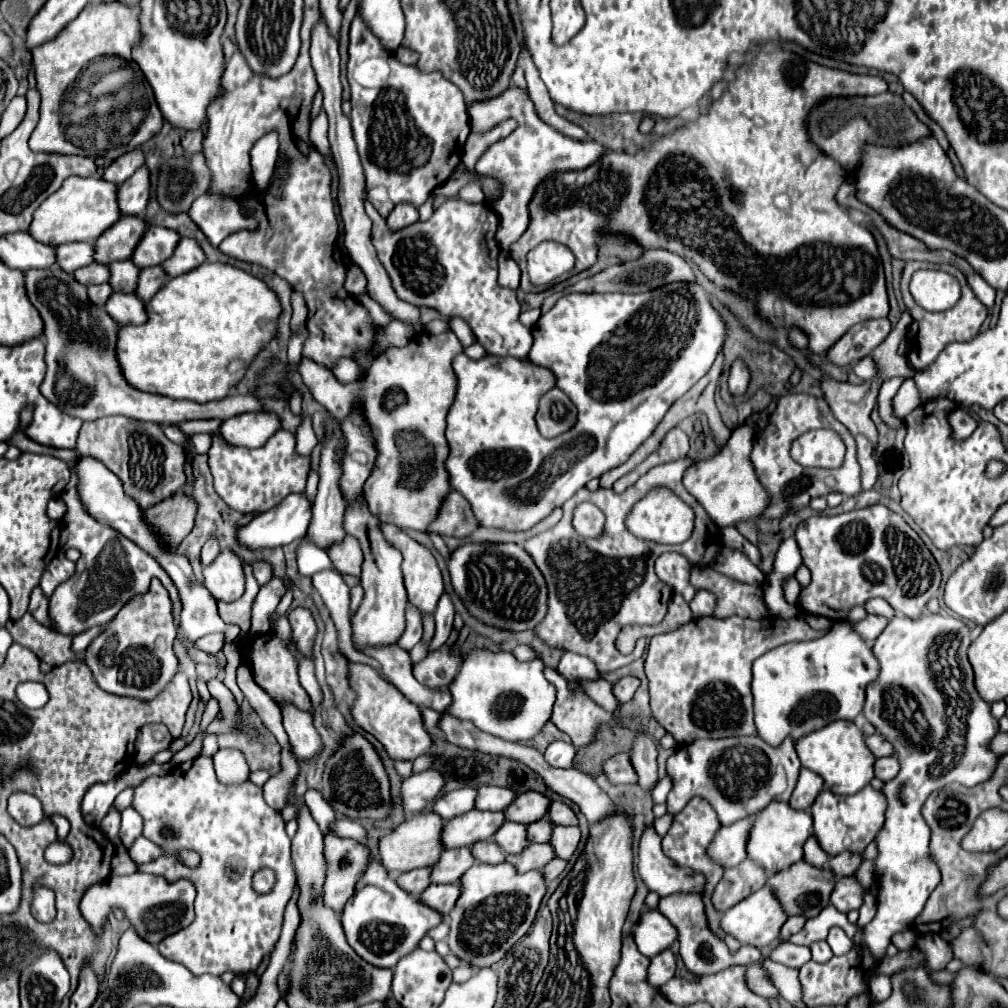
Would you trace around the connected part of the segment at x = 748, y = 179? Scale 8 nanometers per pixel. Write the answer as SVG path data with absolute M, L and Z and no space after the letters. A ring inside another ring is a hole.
M780 50L776 54L766 54L766 52L754 54L752 64L748 68L742 66L738 70L736 82L730 84L730 90L724 92L724 96L720 100L714 100L712 102L710 112L706 116L698 116L696 122L692 122L692 124L688 124L684 128L678 128L670 136L664 136L664 138L656 140L652 146L642 148L636 154L616 154L616 152L608 152L598 164L594 164L594 166L590 166L590 168L586 168L582 172L566 172L562 176L556 174L556 176L544 180L540 184L540 188L536 190L534 200L530 202L530 214L532 214L530 226L520 236L520 240L516 240L512 244L512 248L510 248L510 256L522 268L520 288L524 292L542 292L542 288L536 288L536 286L530 284L528 270L526 270L526 254L532 248L536 248L540 242L544 242L544 240L556 240L560 244L566 244L574 252L574 256L576 256L576 266L568 274L568 276L574 276L574 274L580 274L582 270L588 270L596 262L596 244L594 244L596 230L600 230L600 232L628 234L628 236L634 236L634 240L638 240L646 250L650 250L650 248L664 248L664 250L670 250L674 254L680 254L680 256L686 256L686 258L694 260L700 266L700 270L710 280L714 280L718 286L732 288L732 290L736 290L740 294L746 294L746 296L754 298L758 302L758 308L760 308L762 316L766 316L768 320L772 320L776 326L798 326L798 328L802 328L810 336L810 344L808 344L810 352L812 354L818 354L820 358L826 358L828 348L840 336L844 336L844 332L848 332L854 324L860 324L860 322L866 322L866 320L872 320L872 318L886 318L888 312L890 312L890 304L888 304L888 292L886 292L884 266L882 266L882 258L878 254L878 246L876 246L876 240L874 240L872 232L866 226L856 224L850 218L848 210L842 208L838 204L838 200L836 200L836 192L838 192L840 184L846 180L846 170L840 164L836 164L836 160L832 160L826 152L820 152L818 148L812 148L812 140L808 140L808 128L804 128L804 116L808 116L808 108L814 108L816 104L820 104L820 100L824 100L828 96L856 96L856 94L858 96L874 96L874 94L882 94L886 90L888 90L888 84L880 76L858 76L858 74L848 74L848 72L840 72L840 70L830 70L830 68L818 66L814 62L798 60L798 56L794 56L794 54L786 52L786 50ZM710 184L712 184L712 192L716 196L716 202L718 202L718 208L720 210L710 210ZM782 192L790 194L790 198L794 200L794 206L788 212L780 212L772 204L772 198L776 194L782 194ZM740 240L752 252L756 252L762 258L750 258L750 252L740 252Z

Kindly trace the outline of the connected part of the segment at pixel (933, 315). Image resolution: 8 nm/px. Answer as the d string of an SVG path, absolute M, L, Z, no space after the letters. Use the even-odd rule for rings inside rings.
M908 262L906 268L904 268L904 274L902 274L902 296L904 296L906 308L910 310L910 314L912 314L912 318L914 318L914 322L912 322L912 326L910 326L910 332L908 332L908 336L906 336L906 338L908 338L908 354L906 354L906 358L908 358L908 362L912 364L914 370L924 370L924 368L928 368L928 366L936 360L936 356L940 354L940 350L942 350L946 344L972 340L972 338L980 332L980 326L982 326L982 322L986 320L986 316L988 316L988 308L984 308L984 304L976 298L976 294L974 294L972 288L968 286L964 274L962 274L956 266L952 266L952 264ZM920 268L944 270L944 272L952 274L952 276L956 276L956 278L960 280L960 284L962 284L962 298L958 300L958 304L956 304L954 308L944 310L944 312L928 312L928 310L920 308L920 306L914 302L914 298L912 298L910 290L908 290L908 284L910 284L912 274L914 274L916 270L920 270Z

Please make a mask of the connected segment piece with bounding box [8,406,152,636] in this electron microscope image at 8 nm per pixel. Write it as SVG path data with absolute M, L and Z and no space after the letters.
M27 406L20 415L20 430L14 434L8 442L18 446L22 452L36 452L36 454L50 454L60 460L66 460L72 472L72 480L64 488L64 502L68 506L68 512L62 520L62 534L60 534L60 546L76 548L80 550L80 560L76 562L76 574L60 584L56 592L50 598L50 618L58 632L62 634L80 634L92 626L106 626L114 620L114 616L120 612L132 596L142 596L150 588L152 578L152 556L146 554L142 548L138 548L132 540L116 532L114 528L108 528L106 524L100 524L98 520L92 520L88 512L84 510L84 504L78 496L78 478L76 478L76 464L80 460L80 454L76 450L64 450L64 448L48 448L42 444L36 444L34 440L28 440L24 433L33 416L33 406Z

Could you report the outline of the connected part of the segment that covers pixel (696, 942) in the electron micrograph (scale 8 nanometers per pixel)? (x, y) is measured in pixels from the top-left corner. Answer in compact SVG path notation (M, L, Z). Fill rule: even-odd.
M688 892L688 896L680 896L680 894L664 896L664 898L660 898L658 910L676 926L676 930L680 934L678 936L680 956L682 956L688 972L692 972L696 978L722 972L722 968L730 968L734 964L754 964L754 962L762 962L764 960L760 948L742 946L738 952L730 952L728 950L726 942L722 938L718 938L708 926L708 918L706 918L706 912L704 912L702 896L692 896L692 892Z

